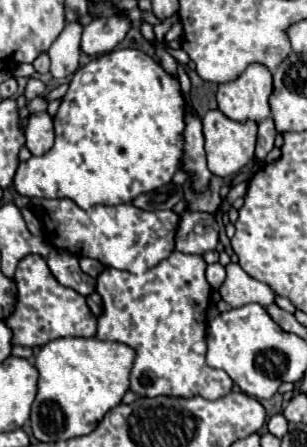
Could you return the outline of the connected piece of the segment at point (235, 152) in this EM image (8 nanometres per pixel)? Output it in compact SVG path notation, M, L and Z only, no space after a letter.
M215 108L215 110L209 110L201 118L201 124L203 124L203 136L205 136L207 164L215 176L229 178L251 162L251 158L255 154L255 140L257 140L257 122L255 120L237 122L237 120L223 116L223 112L219 112L219 108Z

